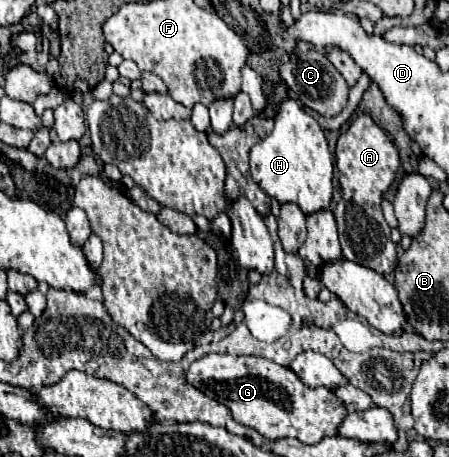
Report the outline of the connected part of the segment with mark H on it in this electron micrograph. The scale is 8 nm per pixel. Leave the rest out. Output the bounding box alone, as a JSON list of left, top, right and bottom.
[250,99,334,215]

